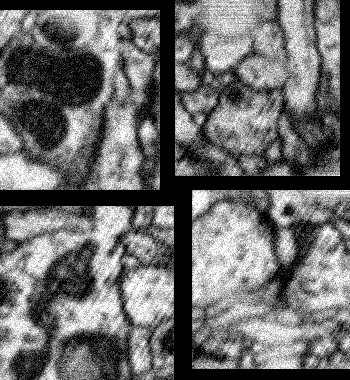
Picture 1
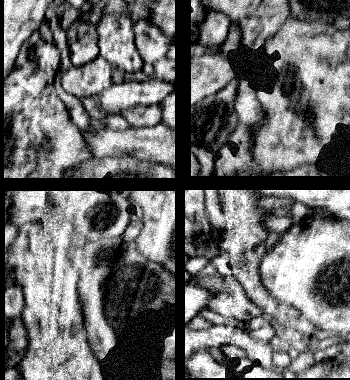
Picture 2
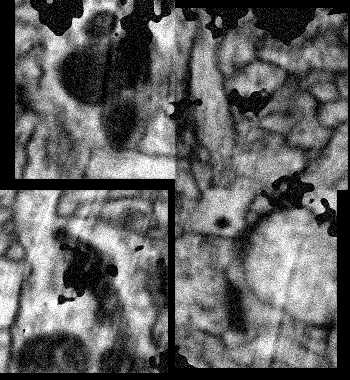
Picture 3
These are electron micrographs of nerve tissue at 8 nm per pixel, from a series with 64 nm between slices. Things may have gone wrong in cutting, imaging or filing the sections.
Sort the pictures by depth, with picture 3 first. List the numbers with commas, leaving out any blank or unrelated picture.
3, 1, 2

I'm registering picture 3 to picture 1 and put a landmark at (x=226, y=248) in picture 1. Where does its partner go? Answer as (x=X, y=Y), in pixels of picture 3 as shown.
(x=290, y=256)

